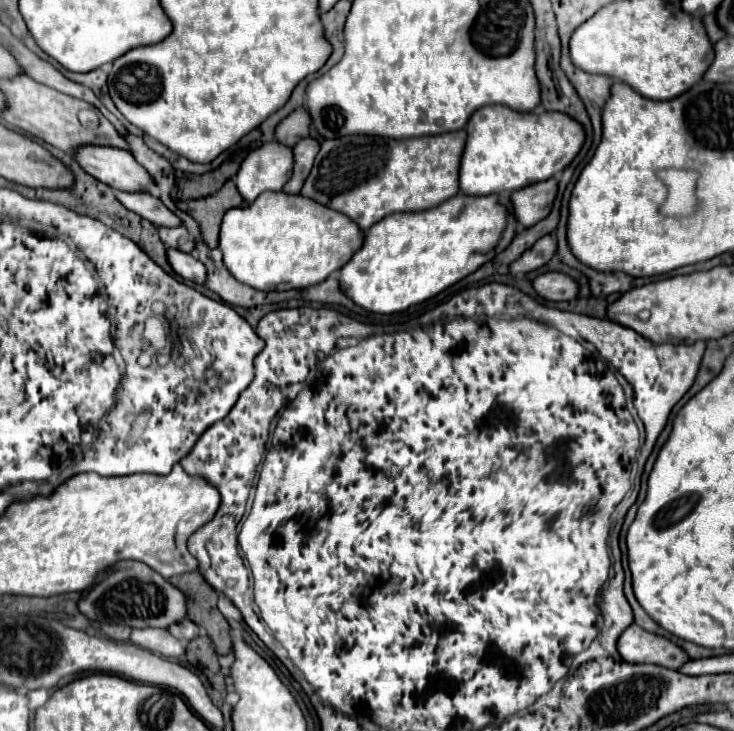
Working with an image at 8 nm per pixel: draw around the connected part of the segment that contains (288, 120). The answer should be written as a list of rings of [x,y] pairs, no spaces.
[[[299,107],[293,113],[289,113],[277,125],[275,137],[277,137],[277,141],[293,147],[301,137],[307,137],[309,135],[309,129],[311,129],[311,115],[307,113],[307,109]]]

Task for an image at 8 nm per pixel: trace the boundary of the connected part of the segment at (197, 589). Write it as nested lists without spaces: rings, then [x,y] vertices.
[[[191,571],[169,579],[171,585],[179,587],[187,599],[187,617],[203,627],[213,641],[213,649],[217,655],[231,653],[231,635],[229,623],[217,609],[217,593],[203,579],[201,573]]]

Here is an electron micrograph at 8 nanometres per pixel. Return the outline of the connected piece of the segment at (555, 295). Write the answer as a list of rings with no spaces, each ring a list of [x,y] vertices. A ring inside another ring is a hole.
[[[543,273],[533,281],[533,287],[547,301],[571,301],[579,293],[577,281],[565,273]]]

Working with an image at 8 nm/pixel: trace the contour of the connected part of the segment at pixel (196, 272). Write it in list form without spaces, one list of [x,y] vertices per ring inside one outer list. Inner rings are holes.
[[[169,249],[167,255],[169,255],[171,267],[183,279],[199,283],[199,285],[203,285],[207,281],[207,269],[205,269],[205,265],[199,259],[195,259],[193,255],[183,253],[183,251],[175,251],[175,249]]]

